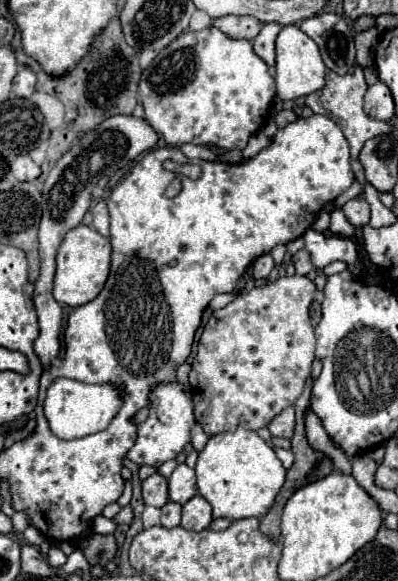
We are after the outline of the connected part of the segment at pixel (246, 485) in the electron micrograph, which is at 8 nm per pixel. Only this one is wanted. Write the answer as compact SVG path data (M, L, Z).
M237 427L233 433L213 435L207 447L199 453L195 473L199 493L211 503L215 519L245 519L265 515L285 481L285 469L273 447L267 445L255 431L243 427Z

